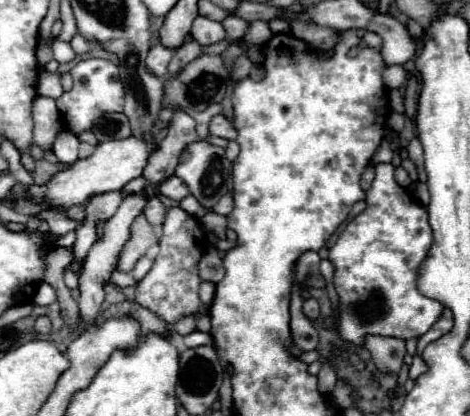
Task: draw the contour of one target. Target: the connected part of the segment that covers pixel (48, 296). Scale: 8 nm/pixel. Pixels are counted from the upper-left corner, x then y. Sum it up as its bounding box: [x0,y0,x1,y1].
[33,282,57,306]

